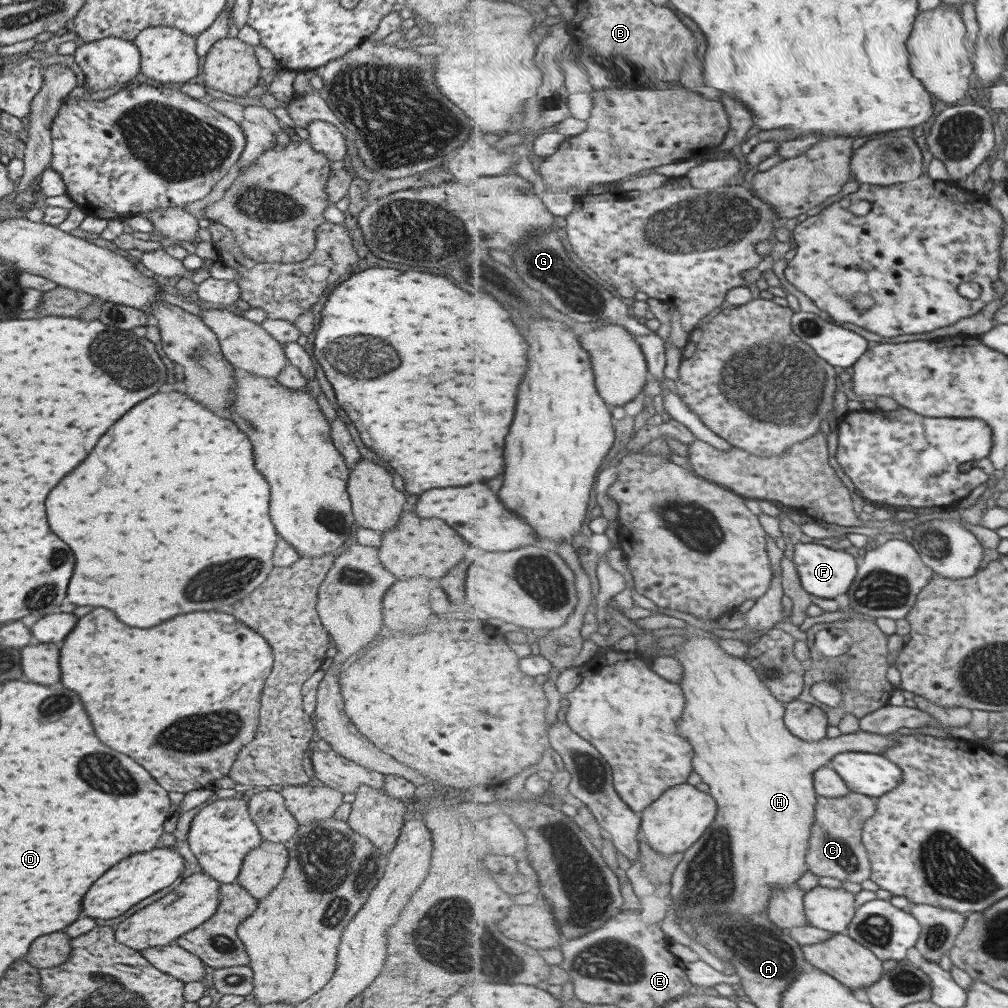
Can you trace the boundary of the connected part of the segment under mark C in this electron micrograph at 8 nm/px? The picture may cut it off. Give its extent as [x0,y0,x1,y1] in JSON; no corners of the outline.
[807,792,878,883]

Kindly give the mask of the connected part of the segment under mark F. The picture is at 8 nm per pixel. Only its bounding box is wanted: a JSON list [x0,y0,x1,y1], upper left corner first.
[792,544,858,599]

